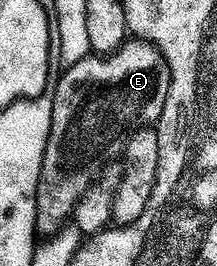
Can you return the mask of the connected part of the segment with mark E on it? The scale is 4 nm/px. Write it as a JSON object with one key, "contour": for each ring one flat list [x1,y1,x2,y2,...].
{"contour":[[139,39,125,40,109,55,86,56,61,72,36,188,36,232,41,238,53,237,64,228,84,192,96,184,106,167,123,158,128,140,139,129,155,126,167,90,164,57]]}

